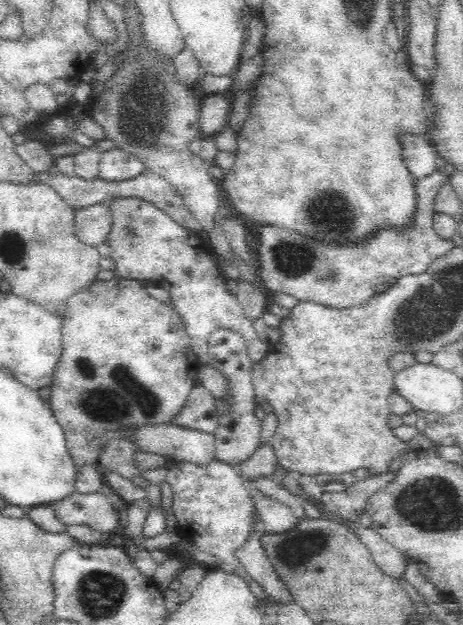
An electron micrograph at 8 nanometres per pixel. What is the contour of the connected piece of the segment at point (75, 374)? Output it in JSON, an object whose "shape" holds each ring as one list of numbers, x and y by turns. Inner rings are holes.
{"shape":[[118,275,112,281,94,281,84,291,68,297,62,321,64,357,50,385,50,409,64,427,68,451,78,467,86,461,94,461,98,471,114,469,122,477,132,479,138,475,132,467,132,453,136,449,132,449,128,441,118,441,108,435,116,429,128,429,140,423,166,423,168,417,184,405,190,391,200,383,198,367,202,363,186,337,180,315,150,297,140,281,120,279]]}

